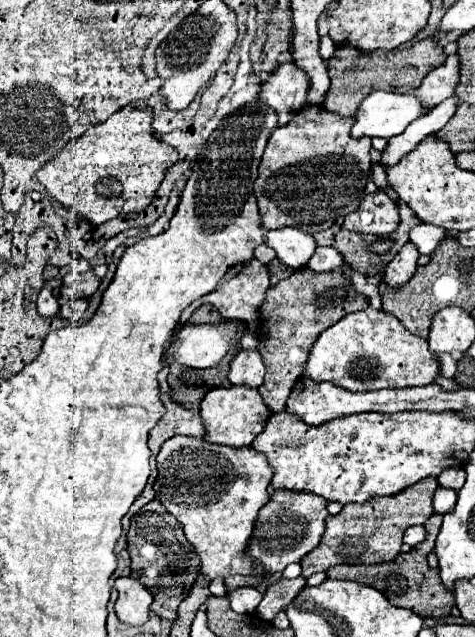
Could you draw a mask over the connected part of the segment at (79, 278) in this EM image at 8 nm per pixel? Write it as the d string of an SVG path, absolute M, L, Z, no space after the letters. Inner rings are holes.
M70 271L66 277L64 277L64 285L60 289L60 295L66 297L66 299L90 299L94 295L94 291L98 289L100 285L100 279L88 271L88 273L78 273L78 271Z

